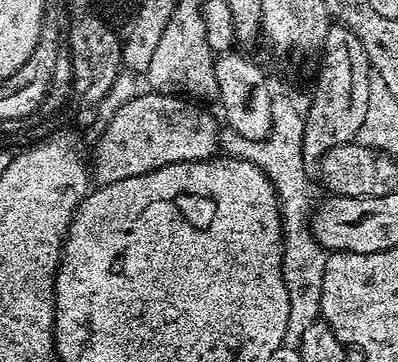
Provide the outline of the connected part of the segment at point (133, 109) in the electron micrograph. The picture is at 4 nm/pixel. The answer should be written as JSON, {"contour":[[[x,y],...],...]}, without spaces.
{"contour":[[[146,92],[147,94],[139,94],[136,98],[131,98],[128,102],[123,102],[111,114],[111,119],[107,122],[107,127],[99,134],[99,139],[95,142],[95,151],[92,152],[91,158],[89,154],[89,173],[99,186],[108,186],[117,180],[129,180],[129,176],[141,176],[145,172],[153,172],[157,168],[165,168],[169,164],[177,164],[178,162],[204,162],[206,158],[216,157],[217,151],[220,149],[220,131],[221,126],[215,123],[215,118],[207,110],[202,110],[202,105],[196,104],[194,101],[188,100],[186,97],[180,96],[178,93],[173,94],[157,94],[154,92]]]}

